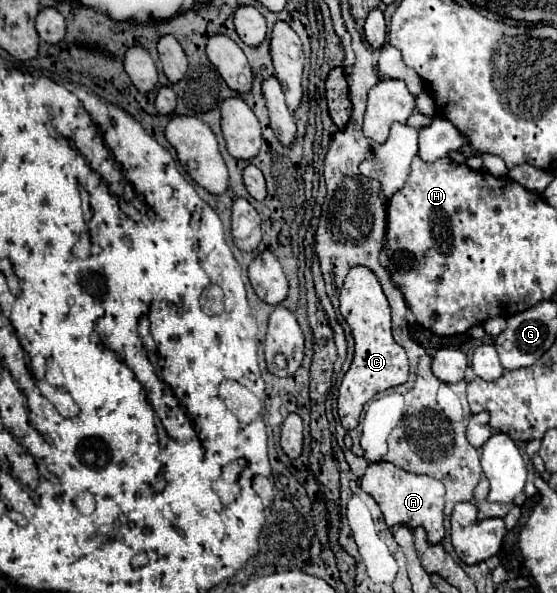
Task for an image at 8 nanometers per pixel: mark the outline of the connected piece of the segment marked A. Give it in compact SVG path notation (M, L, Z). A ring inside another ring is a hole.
M380 461L380 463L368 465L360 485L380 505L380 511L388 527L408 525L410 529L414 529L420 525L428 533L428 543L434 545L442 541L446 533L444 529L444 485L438 479L428 477L428 475L416 475L416 473L396 467L394 463Z

